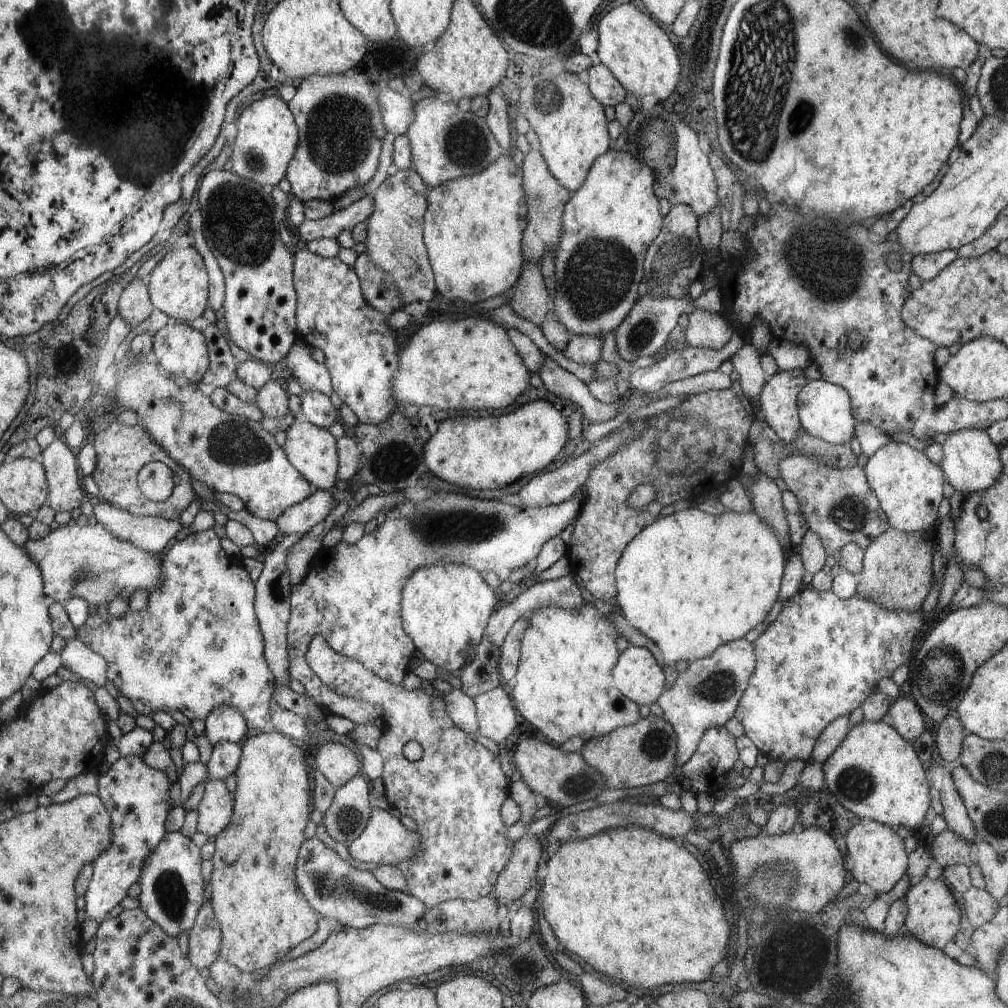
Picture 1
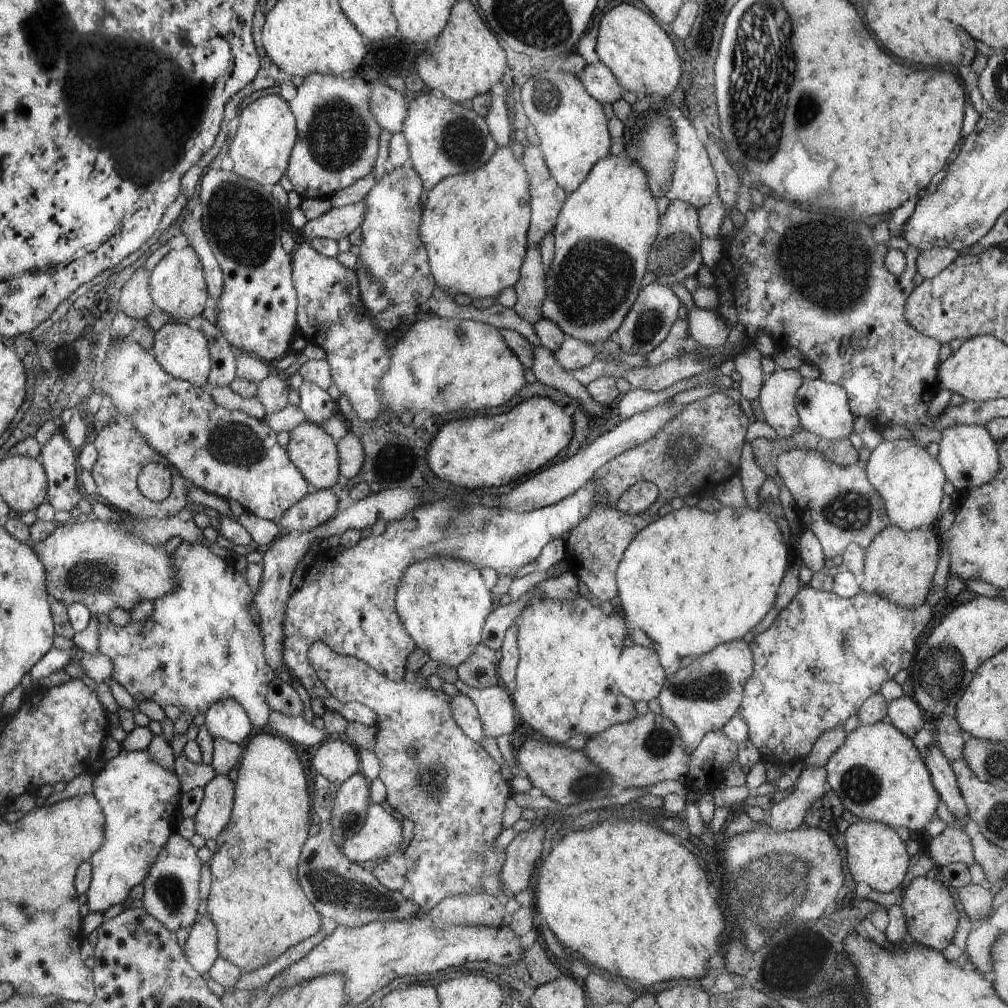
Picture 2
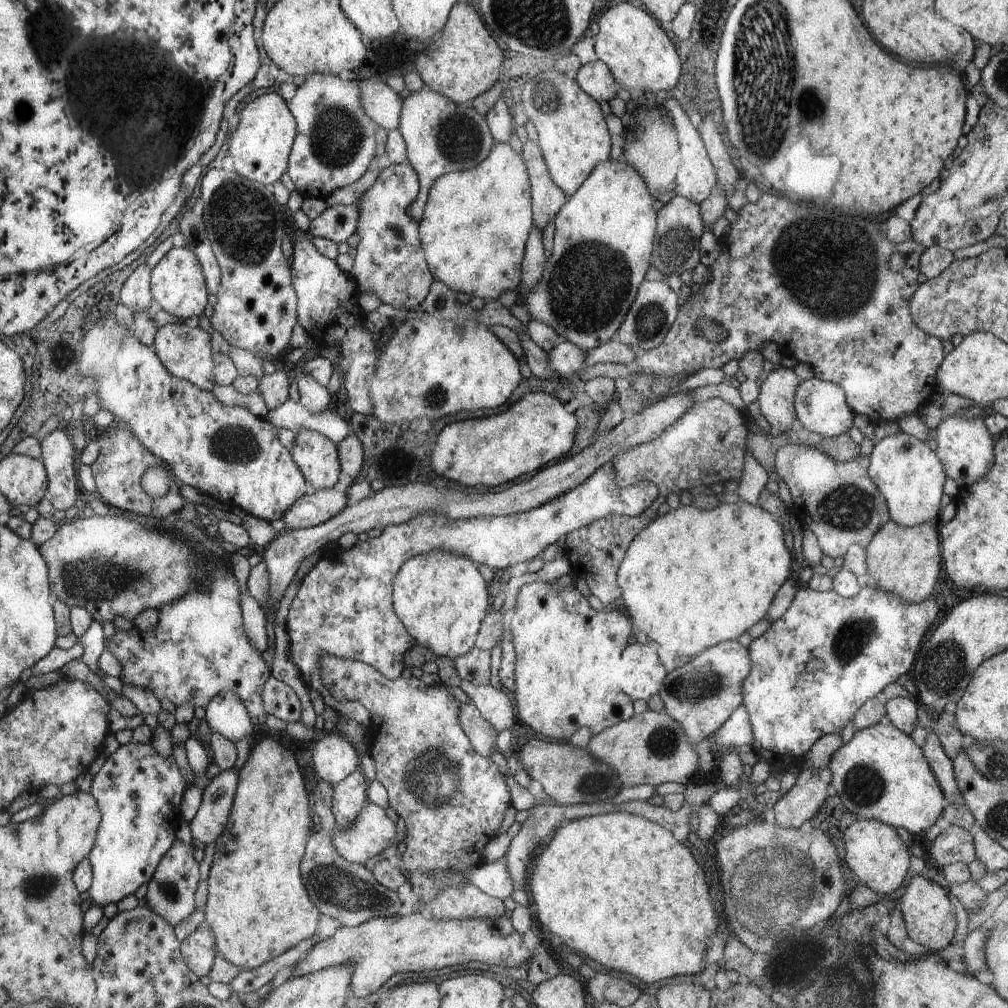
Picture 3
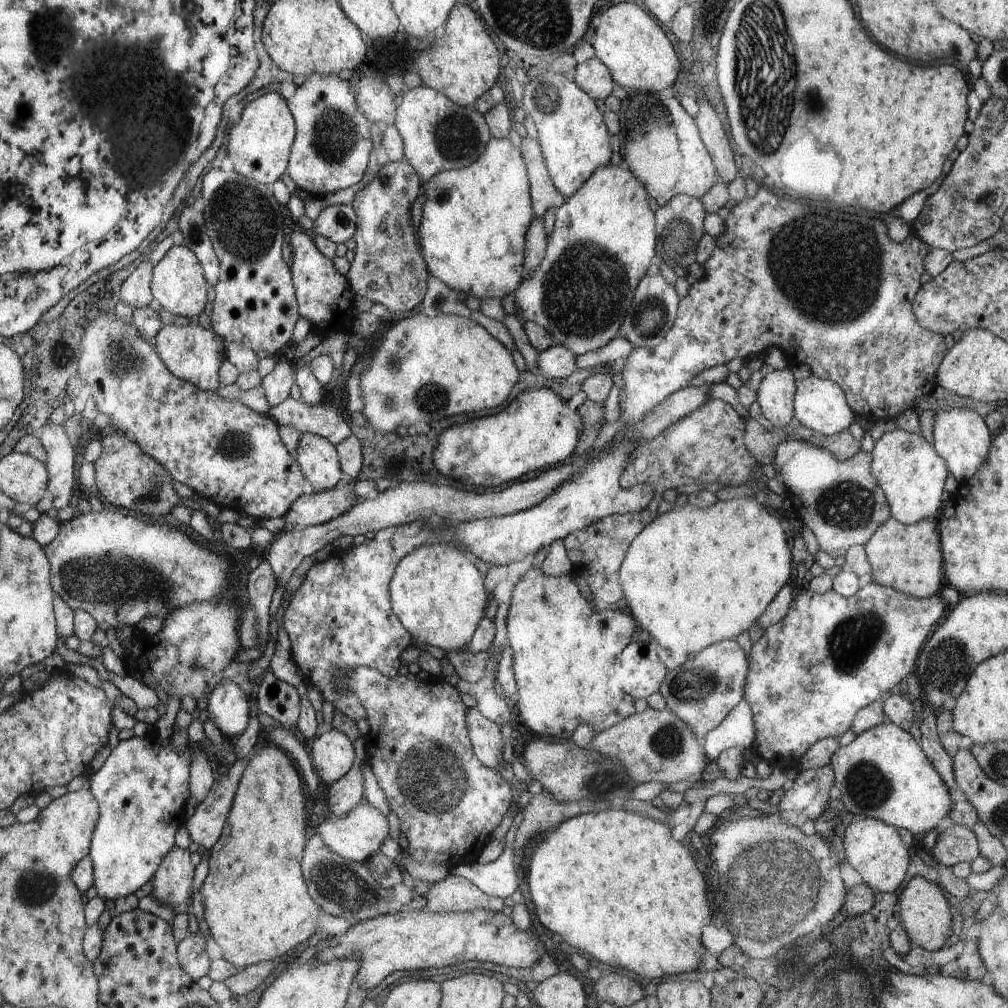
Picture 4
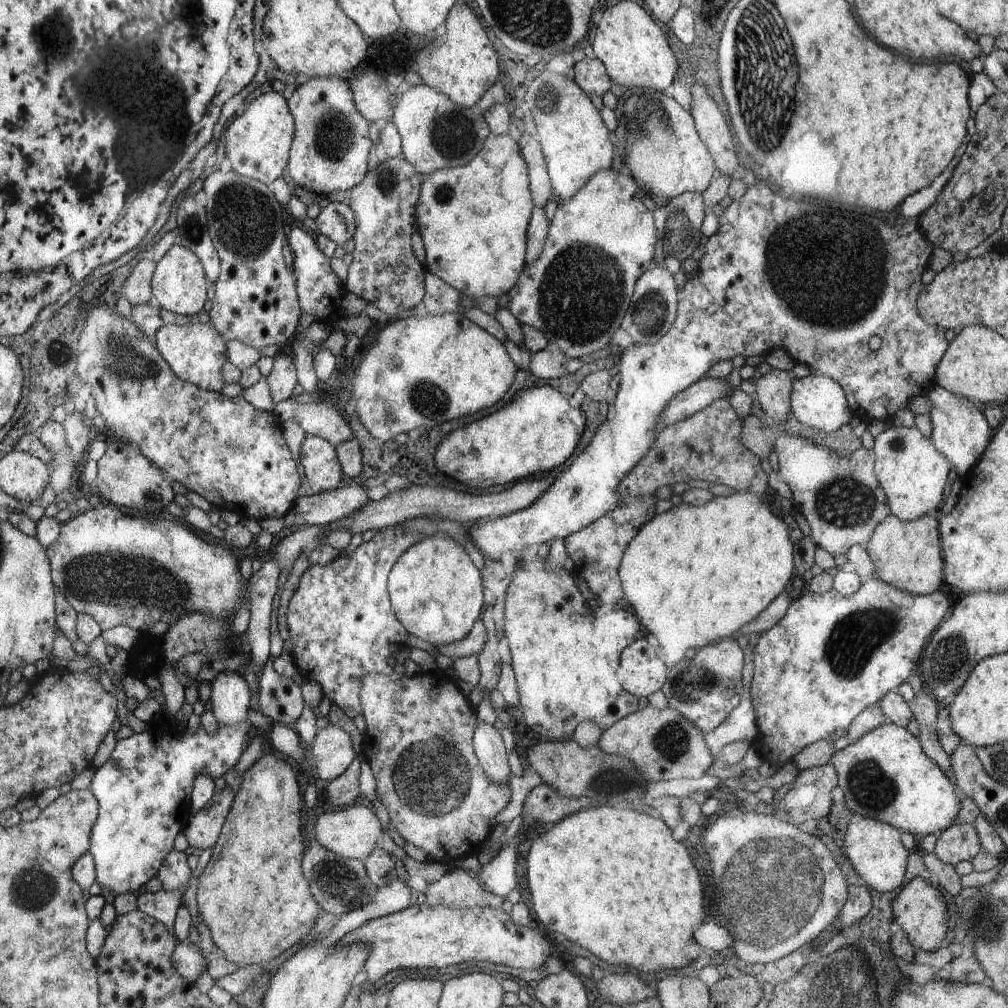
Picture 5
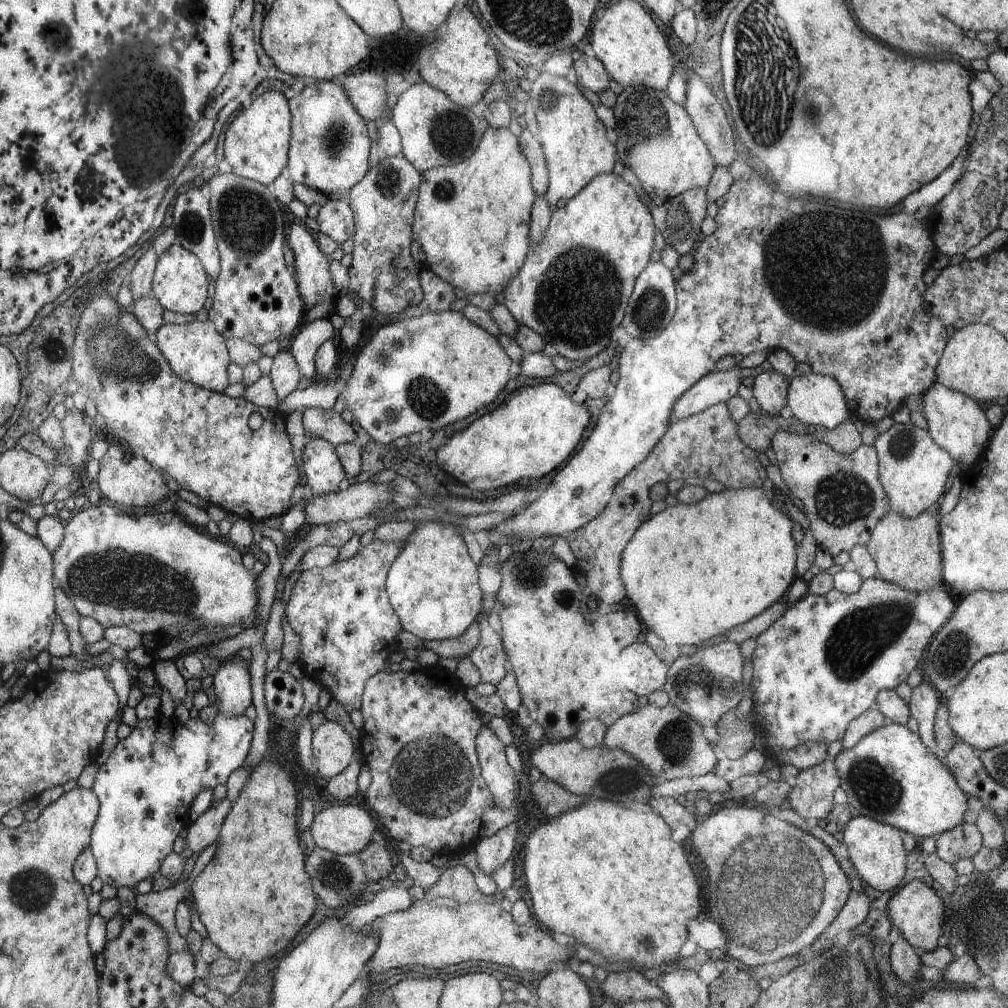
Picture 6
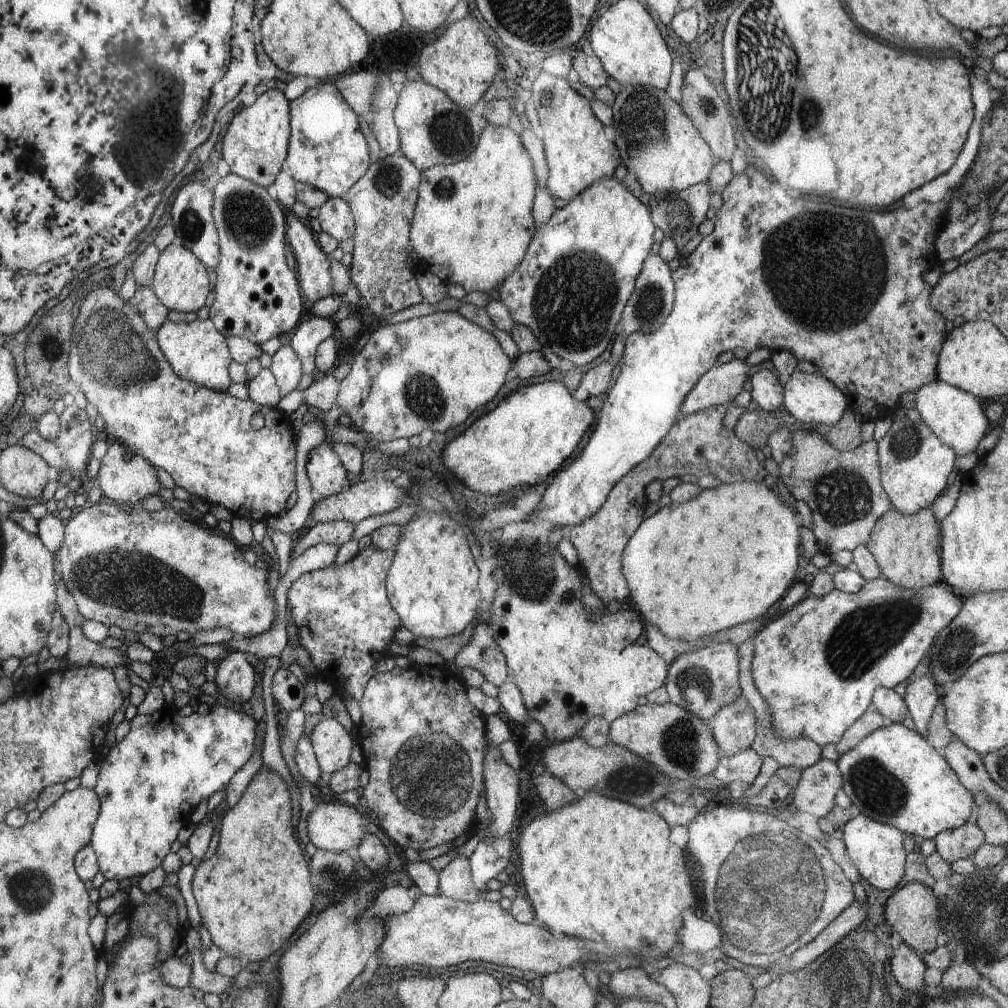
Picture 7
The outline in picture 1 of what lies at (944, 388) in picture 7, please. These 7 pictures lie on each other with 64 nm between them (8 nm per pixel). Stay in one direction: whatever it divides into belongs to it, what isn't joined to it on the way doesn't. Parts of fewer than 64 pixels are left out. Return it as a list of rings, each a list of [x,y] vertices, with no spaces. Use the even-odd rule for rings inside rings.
[[[962,429],[948,434],[943,444],[943,459],[946,478],[956,492],[969,496],[972,493],[988,490],[998,480],[1002,472],[999,447],[986,434],[986,431],[978,429]]]

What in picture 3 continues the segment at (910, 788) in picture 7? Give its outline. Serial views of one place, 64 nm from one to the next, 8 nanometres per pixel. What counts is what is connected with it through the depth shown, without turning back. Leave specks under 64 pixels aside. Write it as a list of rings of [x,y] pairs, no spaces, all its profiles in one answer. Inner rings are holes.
[[[878,723],[862,730],[857,729],[852,739],[833,754],[833,760],[828,765],[831,784],[836,788],[842,804],[850,810],[850,818],[874,819],[895,829],[904,828],[912,835],[920,834],[932,826],[949,802],[930,762],[924,760],[922,751],[916,744],[912,744],[910,736],[906,736],[904,731],[892,723]]]

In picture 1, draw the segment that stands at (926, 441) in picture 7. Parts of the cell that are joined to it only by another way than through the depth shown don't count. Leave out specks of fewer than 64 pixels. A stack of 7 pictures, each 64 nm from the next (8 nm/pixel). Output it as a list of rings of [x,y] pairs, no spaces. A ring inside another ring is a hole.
[[[890,441],[885,447],[879,448],[869,459],[865,466],[865,475],[870,488],[875,492],[879,500],[880,508],[887,514],[889,526],[896,530],[914,533],[928,531],[930,526],[936,522],[938,506],[942,502],[942,484],[944,484],[944,470],[934,466],[924,452],[910,447],[906,443]]]

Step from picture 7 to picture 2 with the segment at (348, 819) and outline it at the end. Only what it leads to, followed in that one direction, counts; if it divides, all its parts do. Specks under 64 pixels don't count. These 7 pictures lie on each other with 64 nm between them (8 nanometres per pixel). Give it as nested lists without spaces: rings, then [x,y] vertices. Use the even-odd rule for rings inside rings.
[[[370,803],[360,832],[343,841],[344,855],[352,862],[368,862],[396,854],[402,842],[402,824],[378,803]]]

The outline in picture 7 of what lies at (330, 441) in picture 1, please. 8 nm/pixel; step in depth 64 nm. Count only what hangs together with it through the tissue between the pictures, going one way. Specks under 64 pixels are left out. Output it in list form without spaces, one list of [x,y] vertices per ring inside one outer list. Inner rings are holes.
[[[330,441],[321,442],[308,453],[306,463],[307,475],[311,482],[311,487],[322,497],[329,497],[330,495],[342,492],[344,482],[346,482],[346,478],[348,478],[344,467],[345,466],[340,464],[340,456],[333,449]]]

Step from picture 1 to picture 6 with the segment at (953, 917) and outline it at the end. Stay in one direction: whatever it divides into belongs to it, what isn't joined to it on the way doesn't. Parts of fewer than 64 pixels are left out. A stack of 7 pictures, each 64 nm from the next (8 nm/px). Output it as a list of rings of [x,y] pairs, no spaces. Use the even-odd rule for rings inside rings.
[[[912,879],[906,886],[902,886],[890,898],[888,914],[891,924],[898,928],[918,952],[927,953],[936,950],[945,941],[947,932],[942,928],[944,904],[938,898],[938,894],[925,882]]]

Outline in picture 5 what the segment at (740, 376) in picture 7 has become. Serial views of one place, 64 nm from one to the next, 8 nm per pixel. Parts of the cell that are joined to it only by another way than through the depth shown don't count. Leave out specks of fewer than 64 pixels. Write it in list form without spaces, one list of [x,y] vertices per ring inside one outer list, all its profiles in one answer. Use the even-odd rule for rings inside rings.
[[[702,378],[688,388],[681,390],[668,404],[657,422],[657,430],[692,416],[695,412],[711,405],[716,399],[728,398],[732,388],[726,379]]]

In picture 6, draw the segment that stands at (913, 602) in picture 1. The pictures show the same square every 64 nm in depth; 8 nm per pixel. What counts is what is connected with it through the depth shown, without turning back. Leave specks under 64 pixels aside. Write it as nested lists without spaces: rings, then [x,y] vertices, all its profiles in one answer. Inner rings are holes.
[[[890,510],[874,527],[872,540],[866,548],[877,563],[877,576],[882,580],[904,587],[907,591],[925,593],[936,587],[942,580],[944,558],[940,558],[941,532],[938,520],[930,512],[907,519]]]

